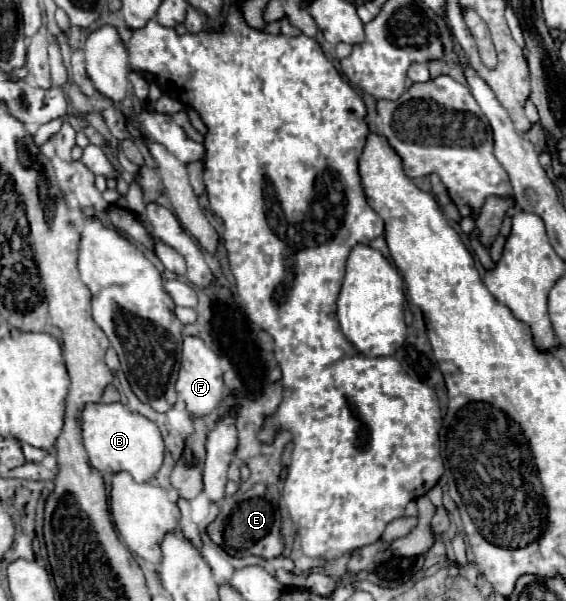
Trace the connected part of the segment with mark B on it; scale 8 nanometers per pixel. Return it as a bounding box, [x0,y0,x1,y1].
[83,402,163,482]

